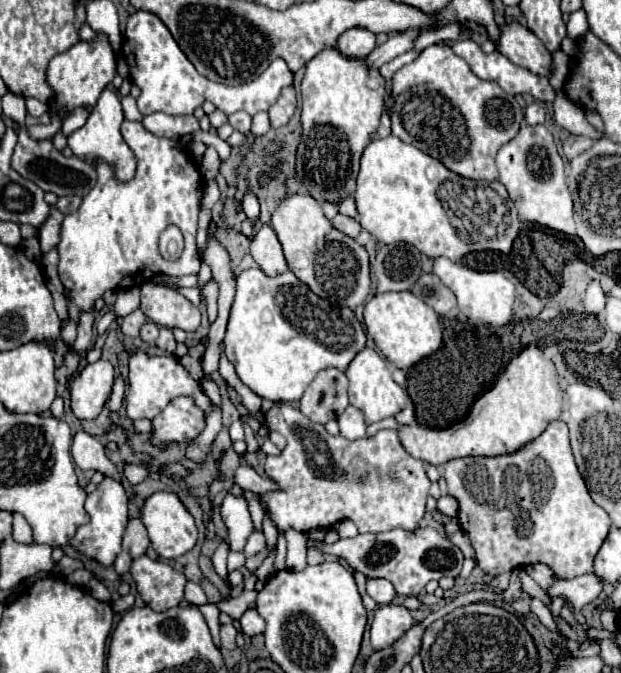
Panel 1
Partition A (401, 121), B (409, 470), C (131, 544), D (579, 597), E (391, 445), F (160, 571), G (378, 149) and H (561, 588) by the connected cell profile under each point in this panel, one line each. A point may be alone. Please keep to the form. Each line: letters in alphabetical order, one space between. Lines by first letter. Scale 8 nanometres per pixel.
A
B E
C
D H
F
G

